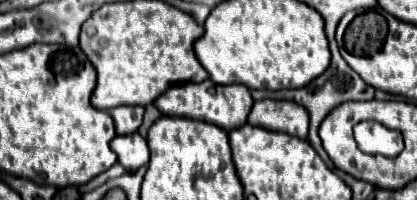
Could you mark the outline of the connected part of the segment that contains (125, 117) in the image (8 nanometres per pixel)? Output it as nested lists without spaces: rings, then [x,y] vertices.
[[[118,106],[118,108],[112,108],[110,116],[114,118],[116,134],[120,134],[120,136],[134,134],[138,130],[138,126],[142,124],[142,114],[144,114],[142,106]]]

